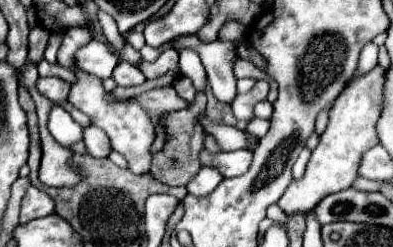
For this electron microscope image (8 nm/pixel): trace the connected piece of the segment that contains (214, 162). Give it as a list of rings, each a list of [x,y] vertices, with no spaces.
[[[207,150],[201,154],[203,166],[215,166],[225,178],[241,176],[243,172],[249,170],[253,160],[251,150],[235,150],[235,152],[221,152],[217,156],[211,156]]]

